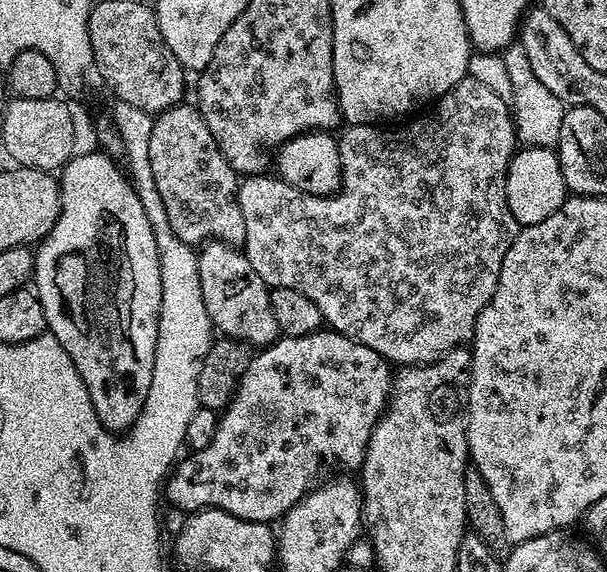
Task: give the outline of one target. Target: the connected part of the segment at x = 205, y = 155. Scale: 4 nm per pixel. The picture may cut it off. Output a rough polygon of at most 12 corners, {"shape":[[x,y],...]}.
{"shape":[[193,104],[148,159],[180,240],[244,246],[239,174]]}

